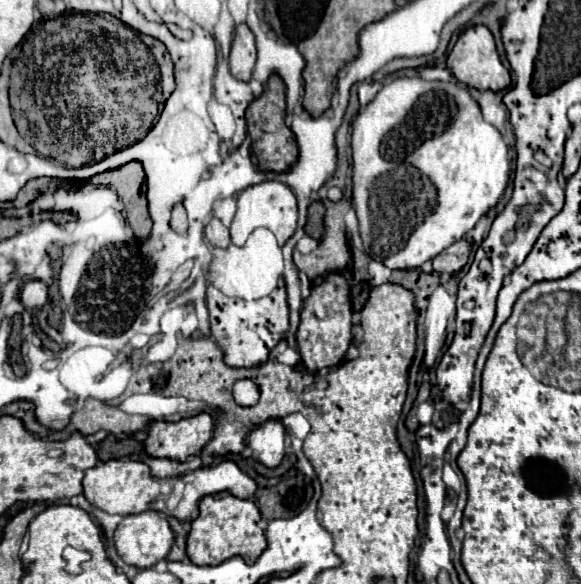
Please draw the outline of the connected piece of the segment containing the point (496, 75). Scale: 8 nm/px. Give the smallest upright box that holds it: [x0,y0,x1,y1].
[448,26,510,92]

